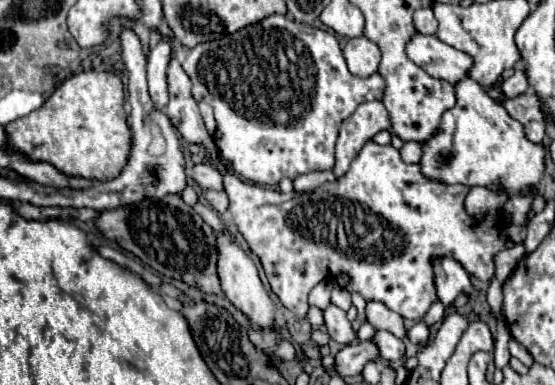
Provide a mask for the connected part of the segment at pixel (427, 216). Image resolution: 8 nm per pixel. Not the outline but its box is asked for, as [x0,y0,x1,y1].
[164,52,512,320]

